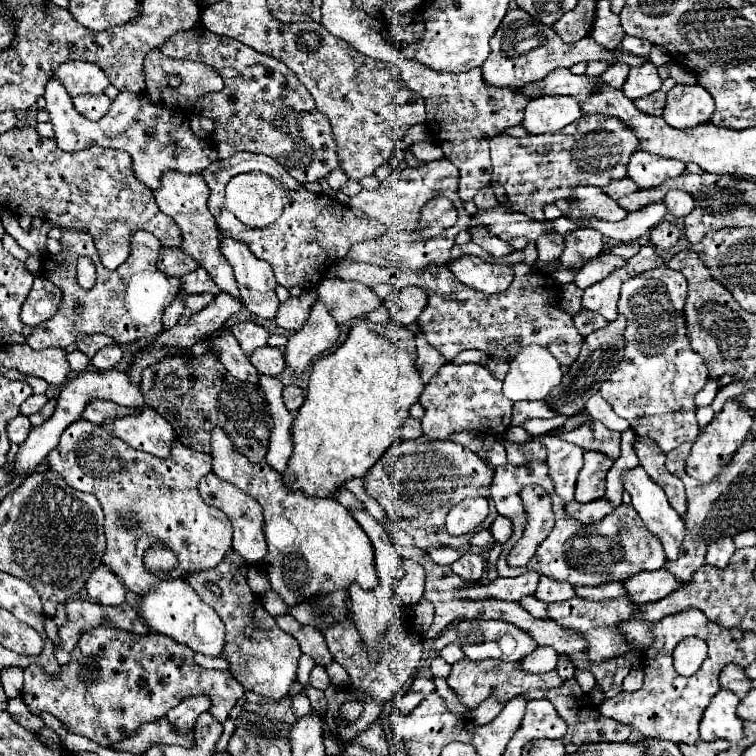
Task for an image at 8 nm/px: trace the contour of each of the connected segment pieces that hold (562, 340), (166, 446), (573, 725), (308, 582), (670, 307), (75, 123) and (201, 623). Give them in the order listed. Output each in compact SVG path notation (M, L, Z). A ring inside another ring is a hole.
M348 263L338 269L338 277L344 281L358 281L374 287L378 283L390 283L398 289L420 287L428 293L428 303L418 315L416 323L424 339L446 359L452 361L464 349L480 349L490 357L512 359L520 353L520 347L528 343L540 343L562 363L572 365L580 353L584 337L572 323L572 317L560 307L560 289L548 273L540 269L516 263L512 285L496 295L484 295L472 291L454 279L448 267L426 267L418 271L396 271L394 267L374 267L364 263Z
M150 407L142 409L140 415L126 415L124 419L112 419L104 423L104 427L130 447L136 447L160 459L170 457L172 443L176 441L172 425L160 415L156 415L156 411L152 411Z
M562 687L550 689L546 699L556 707L558 715L568 723L568 733L562 737L566 753L576 753L582 743L610 743L610 741L628 741L632 729L600 715L592 705L562 709Z
M212 431L212 467L222 481L228 481L238 489L250 493L262 505L264 537L268 543L268 553L262 559L262 565L270 579L272 591L278 593L288 607L296 607L298 603L302 603L302 599L312 599L316 595L328 595L340 589L348 589L352 583L358 583L366 591L378 585L378 575L374 571L374 547L364 529L336 499L316 499L304 497L300 491L288 491L280 479L280 473L274 473L266 465L248 463L244 455L236 455L224 431Z
M668 267L644 271L628 279L622 287L618 313L626 317L624 359L618 371L602 383L602 397L614 407L616 415L630 421L636 435L648 435L664 453L698 437L694 397L710 379L704 359L688 345L684 303L688 285L682 273Z
M54 79L48 81L44 99L46 99L46 109L52 117L50 123L54 127L54 139L58 149L80 151L98 145L98 147L126 151L132 157L134 177L152 191L160 187L160 179L166 171L201 173L210 163L218 159L216 147L210 141L194 135L194 131L190 129L190 119L186 115L168 111L162 105L152 103L146 93L130 93L130 91L118 93L110 103L108 113L98 121L84 119L72 107L72 99L64 91L64 85L56 83Z
M162 579L146 595L140 597L138 615L148 627L148 633L166 635L176 643L190 647L196 653L216 657L224 647L224 623L218 619L216 611L206 605L198 593L184 579Z

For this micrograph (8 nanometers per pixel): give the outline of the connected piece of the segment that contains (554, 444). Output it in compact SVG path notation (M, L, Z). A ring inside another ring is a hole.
M544 437L542 439L546 449L548 449L548 469L550 477L556 485L556 493L568 503L574 499L574 485L576 485L576 475L580 473L584 461L584 449L572 443L562 441L560 437Z

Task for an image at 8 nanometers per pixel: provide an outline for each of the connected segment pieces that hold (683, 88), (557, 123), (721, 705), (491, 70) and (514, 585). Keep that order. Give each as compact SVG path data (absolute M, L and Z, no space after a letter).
M676 85L668 91L664 119L676 129L692 129L710 121L714 99L702 85Z
M538 97L526 105L522 127L530 135L556 133L582 115L578 99L574 97Z
M720 689L710 705L706 707L702 721L700 721L700 739L702 741L714 741L714 739L726 739L732 745L736 745L744 737L742 723L736 715L740 699L732 695L732 691Z
M514 9L508 11L504 21L500 23L496 35L490 39L490 57L482 65L482 77L492 87L506 87L506 89L520 89L528 83L544 79L550 71L564 67L570 69L572 65L580 61L606 61L616 63L614 51L608 51L606 47L598 45L592 37L584 37L580 43L564 43L556 31L544 23L538 23L532 19L526 11Z
M528 573L522 577L514 579L502 579L498 577L496 581L488 585L464 585L462 587L462 597L470 601L482 601L482 599L500 599L500 601L520 601L526 595L532 595L536 591L538 583L536 573Z

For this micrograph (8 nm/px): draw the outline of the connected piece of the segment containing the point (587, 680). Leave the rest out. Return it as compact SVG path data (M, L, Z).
M576 669L576 681L580 683L580 687L582 687L582 691L584 691L586 695L594 689L594 679L592 679L592 675L588 675L588 671Z

